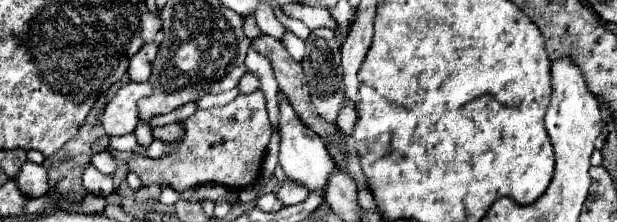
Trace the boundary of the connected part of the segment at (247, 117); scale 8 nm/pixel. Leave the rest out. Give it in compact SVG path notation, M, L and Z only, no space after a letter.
M263 92L239 94L231 104L211 110L197 110L193 116L181 122L185 128L183 138L171 144L169 152L159 158L133 156L129 160L129 170L139 174L145 186L171 186L177 192L205 186L223 184L229 188L245 188L259 180L265 150L271 138L271 122L265 110Z

